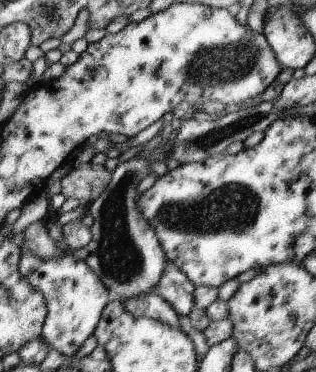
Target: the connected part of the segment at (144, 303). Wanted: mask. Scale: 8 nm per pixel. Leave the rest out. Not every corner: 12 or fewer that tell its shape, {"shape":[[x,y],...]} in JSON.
{"shape":[[155,293],[120,300],[133,318],[178,327],[176,312]]}

